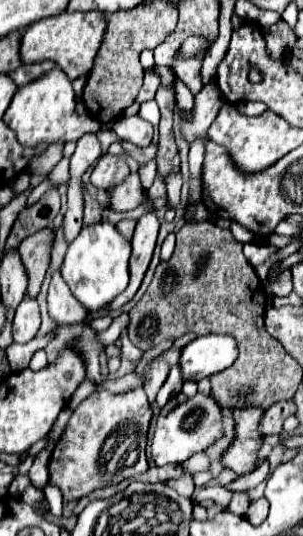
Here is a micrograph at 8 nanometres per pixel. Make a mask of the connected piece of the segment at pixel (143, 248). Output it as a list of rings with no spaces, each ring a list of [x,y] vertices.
[[[146,213],[138,219],[136,223],[136,231],[132,237],[132,257],[130,257],[130,285],[124,293],[120,293],[120,297],[116,297],[110,303],[110,309],[120,309],[124,303],[128,303],[134,293],[138,291],[142,277],[148,269],[148,263],[152,259],[154,247],[156,247],[156,237],[158,237],[158,219],[154,213]]]

